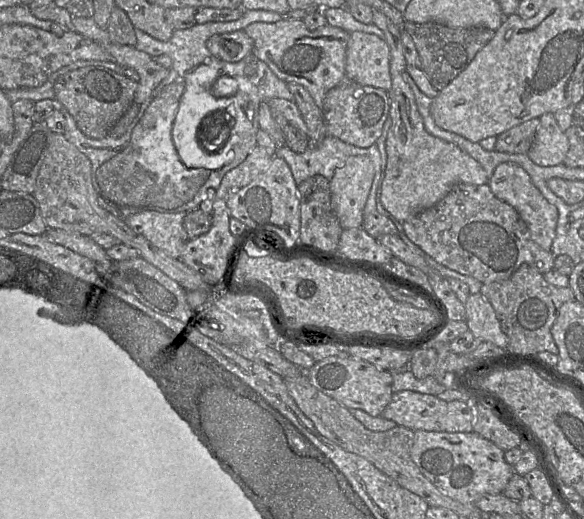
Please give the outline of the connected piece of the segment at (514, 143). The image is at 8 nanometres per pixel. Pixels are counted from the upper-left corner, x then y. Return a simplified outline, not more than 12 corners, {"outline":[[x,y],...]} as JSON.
{"outline":[[534,118],[498,135],[495,151],[527,154]]}

